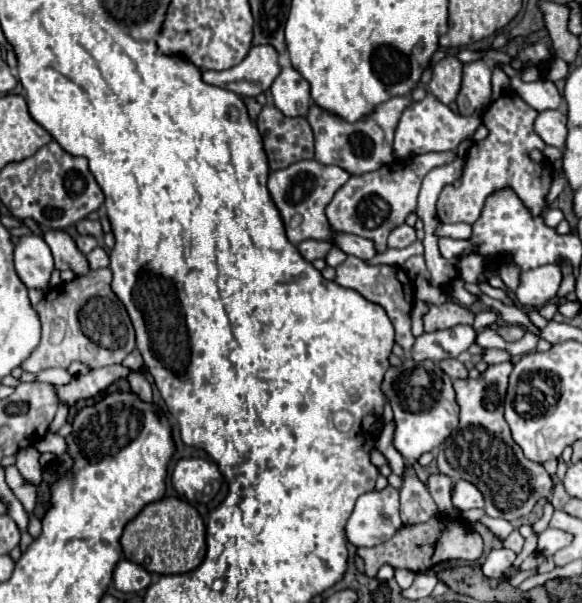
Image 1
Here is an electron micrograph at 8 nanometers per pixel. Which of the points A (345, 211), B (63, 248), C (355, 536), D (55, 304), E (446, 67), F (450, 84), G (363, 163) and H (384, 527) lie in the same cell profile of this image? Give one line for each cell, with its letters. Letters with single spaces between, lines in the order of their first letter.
A
B
C H
D
E F
G

